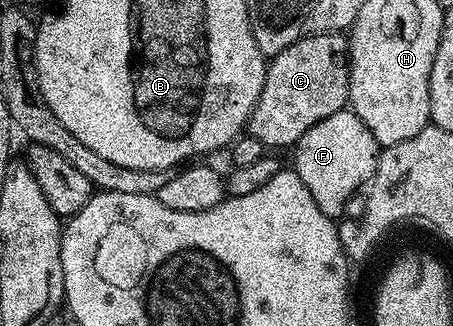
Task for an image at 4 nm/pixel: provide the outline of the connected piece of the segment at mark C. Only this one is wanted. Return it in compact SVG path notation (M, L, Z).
M327 31L302 37L271 56L266 63L262 93L248 118L247 134L258 137L268 149L292 149L310 125L318 125L318 121L345 110L350 89L348 40L347 34Z

